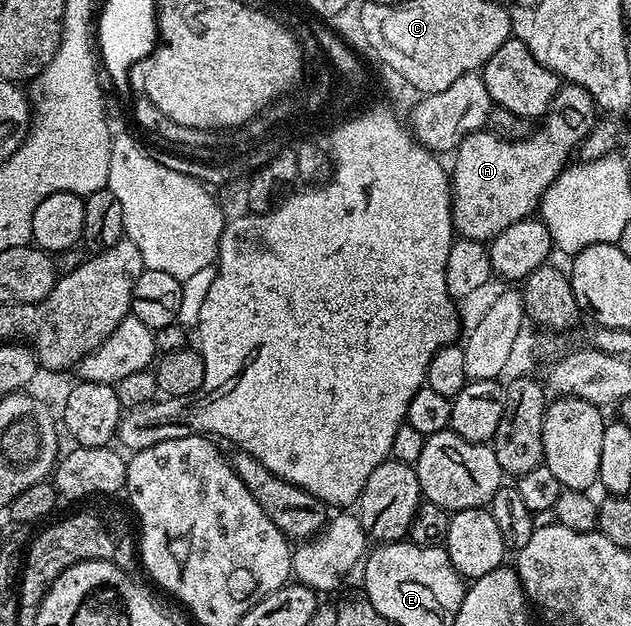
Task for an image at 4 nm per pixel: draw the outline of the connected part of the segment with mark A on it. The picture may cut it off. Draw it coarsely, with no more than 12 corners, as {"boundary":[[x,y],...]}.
{"boundary":[[564,83],[524,140],[469,133],[451,223],[490,242],[534,217],[597,122]]}

